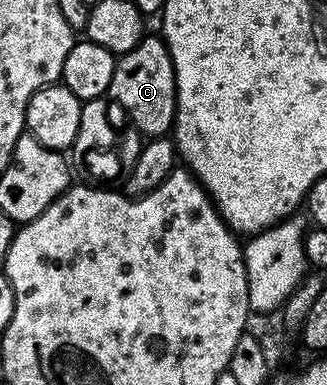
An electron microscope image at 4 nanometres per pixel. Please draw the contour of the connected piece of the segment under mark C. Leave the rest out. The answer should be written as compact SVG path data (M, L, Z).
M144 36L129 52L118 55L107 94L127 113L128 123L148 139L162 138L174 127L175 69L162 37Z

